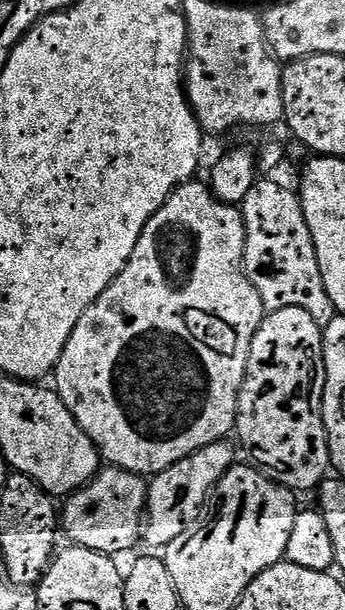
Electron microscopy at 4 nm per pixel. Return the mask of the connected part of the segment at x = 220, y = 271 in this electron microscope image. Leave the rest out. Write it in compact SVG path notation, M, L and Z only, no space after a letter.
M196 183L182 184L173 190L165 204L149 218L134 246L134 254L128 259L124 269L112 279L103 294L84 311L54 369L56 395L68 407L72 417L80 423L80 429L91 438L101 457L109 465L125 473L139 474L144 478L152 478L157 473L172 468L179 460L202 450L210 443L223 441L226 437L224 435L235 429L236 407L240 397L240 387L246 374L250 346L254 342L254 334L259 330L260 323L266 315L258 290L244 272L247 230L243 211L239 207L222 203L212 193L207 183Z

